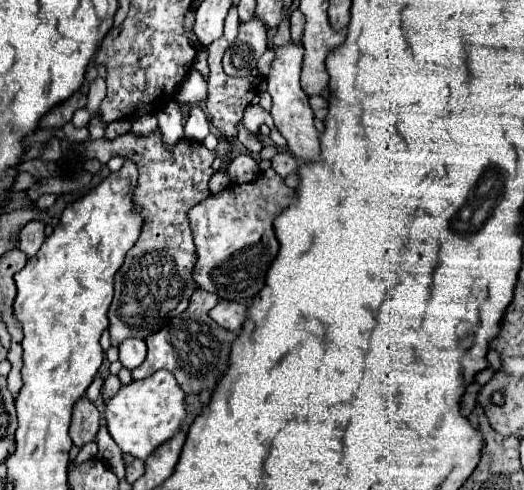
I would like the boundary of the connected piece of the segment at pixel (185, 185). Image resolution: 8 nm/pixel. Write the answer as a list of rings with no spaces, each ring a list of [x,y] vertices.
[[[158,130],[148,136],[128,132],[116,140],[102,138],[84,142],[80,144],[80,150],[86,158],[96,156],[102,164],[114,156],[122,156],[126,160],[134,160],[138,166],[140,176],[134,202],[138,210],[142,210],[144,226],[138,242],[126,252],[124,264],[114,276],[114,300],[108,310],[108,332],[112,346],[118,346],[126,338],[148,338],[162,330],[162,326],[168,326],[174,316],[182,314],[196,290],[196,282],[192,280],[196,252],[188,210],[210,196],[208,180],[214,174],[210,164],[214,162],[216,152],[192,138],[182,138],[178,146],[166,150]]]

